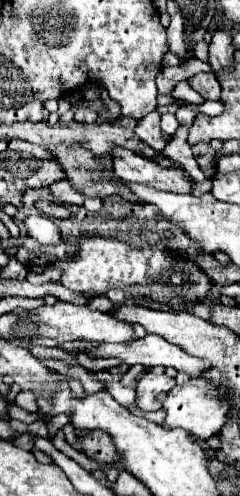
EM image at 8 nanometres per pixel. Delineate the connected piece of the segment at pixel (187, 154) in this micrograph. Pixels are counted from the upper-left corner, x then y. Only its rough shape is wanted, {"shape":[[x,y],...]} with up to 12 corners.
{"shape":[[179,126],[163,156],[179,162],[197,180],[193,194],[211,192],[205,172],[199,168],[187,144],[187,126]]}

